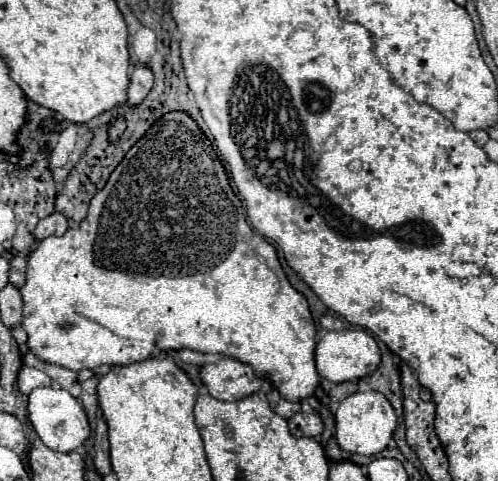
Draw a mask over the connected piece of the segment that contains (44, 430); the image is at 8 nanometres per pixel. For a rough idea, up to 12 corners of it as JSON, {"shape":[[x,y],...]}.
{"shape":[[35,388],[29,420],[55,452],[91,436],[87,412],[63,388]]}

